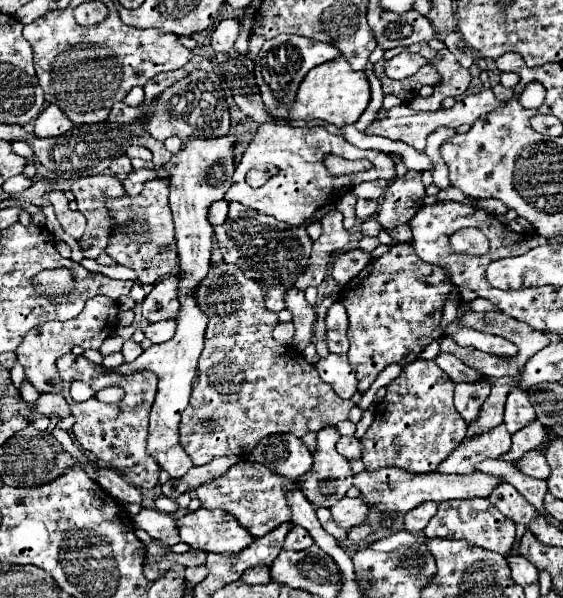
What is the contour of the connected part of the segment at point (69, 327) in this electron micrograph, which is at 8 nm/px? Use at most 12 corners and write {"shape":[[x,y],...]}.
{"shape":[[90,298],[78,318],[32,328],[16,350],[40,394],[60,394],[56,360],[100,348],[114,332],[116,300]]}

